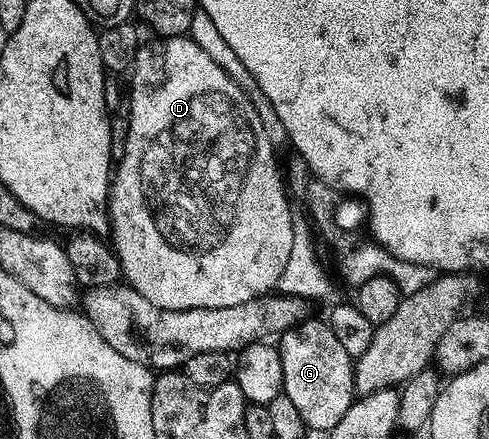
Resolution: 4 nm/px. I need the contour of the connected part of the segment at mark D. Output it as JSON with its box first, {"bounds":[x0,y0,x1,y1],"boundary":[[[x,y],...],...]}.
{"bounds":[108,35,294,309],"boundary":[[[188,35],[182,37],[165,37],[163,39],[152,39],[149,43],[141,44],[139,51],[136,53],[136,63],[130,70],[130,78],[132,77],[132,97],[130,97],[130,104],[132,109],[132,116],[130,119],[130,131],[129,138],[126,139],[125,155],[114,169],[114,176],[110,181],[110,200],[108,202],[108,211],[110,214],[110,241],[116,251],[116,258],[120,260],[120,272],[123,280],[127,284],[131,285],[133,289],[137,289],[140,294],[146,299],[150,299],[150,303],[154,303],[158,307],[163,309],[205,309],[206,307],[234,307],[232,301],[238,301],[239,303],[246,303],[250,299],[255,297],[262,297],[271,294],[276,289],[278,279],[282,279],[282,270],[286,267],[284,261],[290,260],[290,251],[288,245],[294,247],[294,227],[288,229],[288,222],[293,219],[294,209],[293,206],[289,206],[284,209],[285,203],[290,201],[289,194],[284,193],[284,181],[280,178],[280,169],[276,166],[276,157],[274,154],[274,147],[270,143],[270,139],[266,137],[265,132],[262,129],[261,120],[258,119],[258,113],[251,106],[250,101],[239,90],[239,87],[235,86],[230,77],[226,75],[226,72],[222,67],[218,67],[214,60],[210,59],[206,52],[202,51],[198,43],[192,41],[192,38]]]}

